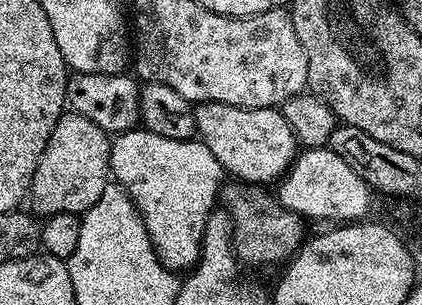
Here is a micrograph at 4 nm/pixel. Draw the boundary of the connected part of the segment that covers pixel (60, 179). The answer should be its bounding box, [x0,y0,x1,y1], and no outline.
[29,110,112,217]

